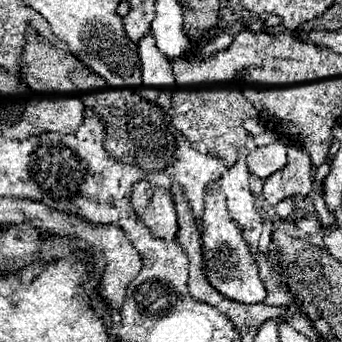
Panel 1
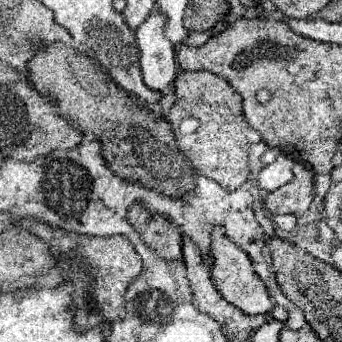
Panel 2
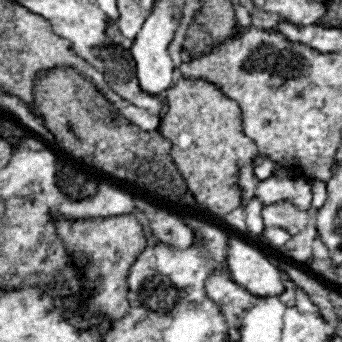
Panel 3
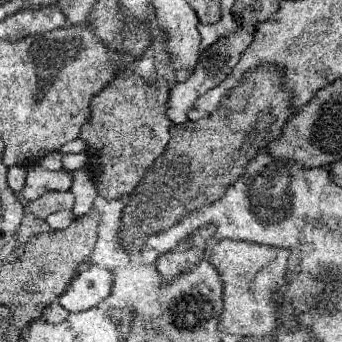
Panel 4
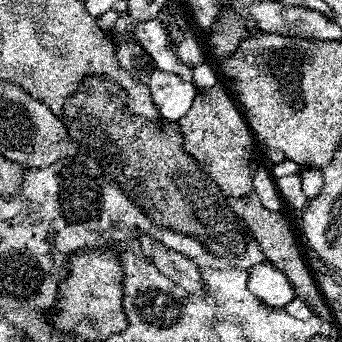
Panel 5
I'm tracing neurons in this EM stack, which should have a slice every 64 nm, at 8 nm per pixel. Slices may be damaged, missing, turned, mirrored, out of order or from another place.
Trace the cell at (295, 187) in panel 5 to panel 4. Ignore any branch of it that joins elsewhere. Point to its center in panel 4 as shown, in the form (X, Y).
(39, 181)

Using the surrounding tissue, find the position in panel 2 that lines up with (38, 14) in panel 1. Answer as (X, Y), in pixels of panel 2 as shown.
(36, 1)

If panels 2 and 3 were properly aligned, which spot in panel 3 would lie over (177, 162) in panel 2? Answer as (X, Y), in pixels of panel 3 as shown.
(170, 180)

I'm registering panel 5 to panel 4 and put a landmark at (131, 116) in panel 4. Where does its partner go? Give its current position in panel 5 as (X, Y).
(223, 110)

